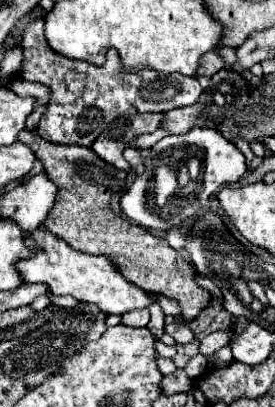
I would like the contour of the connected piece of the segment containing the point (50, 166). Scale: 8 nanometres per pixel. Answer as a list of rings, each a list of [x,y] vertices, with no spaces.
[[[21,131],[19,141],[27,143],[35,157],[43,163],[43,169],[47,177],[57,185],[59,193],[55,197],[55,205],[49,211],[49,215],[43,221],[43,227],[75,247],[77,251],[89,253],[89,255],[105,255],[111,259],[111,263],[117,265],[121,275],[137,285],[139,289],[155,295],[171,297],[179,303],[181,315],[191,321],[197,317],[197,313],[209,305],[211,295],[209,291],[201,289],[195,283],[195,269],[187,261],[179,257],[175,249],[169,247],[169,243],[153,235],[151,231],[131,223],[125,217],[119,217],[111,211],[109,203],[111,197],[121,189],[125,183],[127,173],[111,167],[103,159],[99,159],[89,147],[81,145],[55,145],[41,137],[33,137],[29,131]]]

